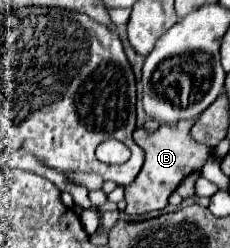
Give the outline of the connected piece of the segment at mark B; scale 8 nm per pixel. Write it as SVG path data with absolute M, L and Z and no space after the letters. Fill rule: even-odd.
M180 120L178 124L162 124L158 130L148 132L144 128L136 128L134 140L140 144L140 148L146 152L146 162L136 176L136 180L128 186L124 186L124 198L126 198L126 216L134 218L138 214L146 214L152 210L162 210L168 206L170 194L178 188L178 184L192 172L202 170L202 166L212 156L212 148L196 142L190 136L190 128L194 120Z

